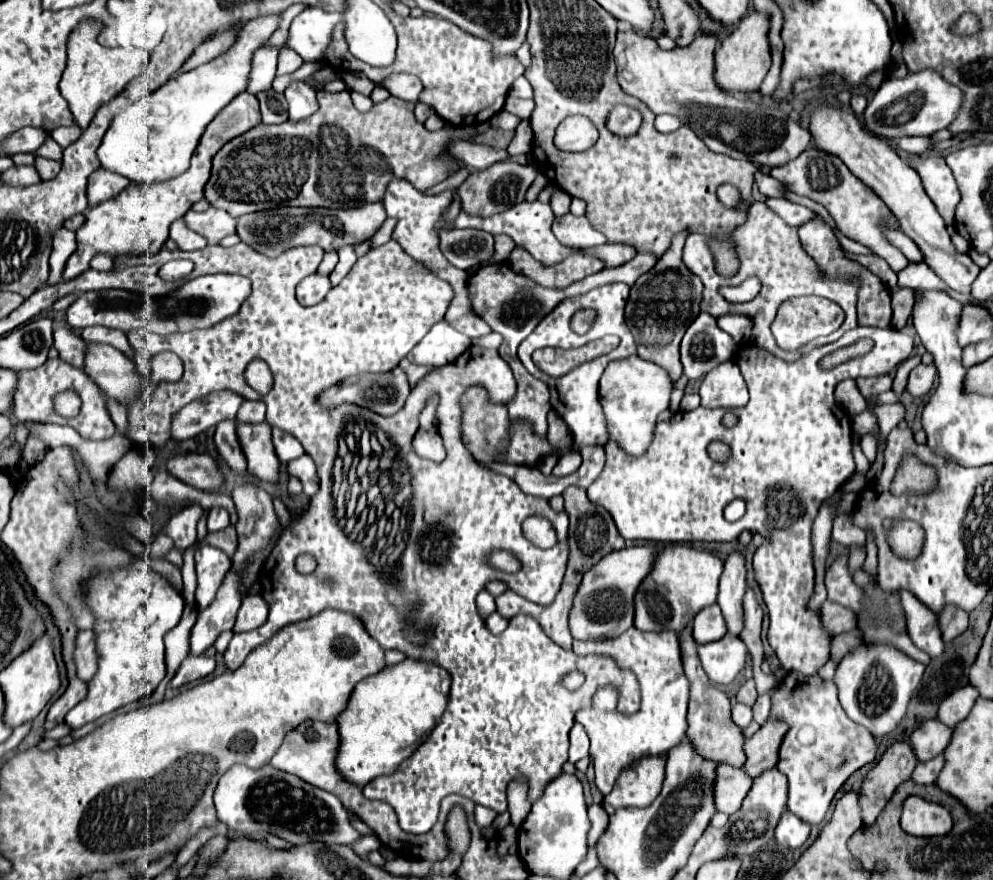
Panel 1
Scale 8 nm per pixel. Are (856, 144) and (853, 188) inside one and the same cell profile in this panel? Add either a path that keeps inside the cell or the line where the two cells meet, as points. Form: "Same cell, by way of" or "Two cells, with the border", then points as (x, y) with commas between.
Two cells, with the border (813, 144), (817, 148), (839, 157), (862, 183), (873, 189), (874, 193), (890, 209), (892, 215), (898, 219), (899, 230)

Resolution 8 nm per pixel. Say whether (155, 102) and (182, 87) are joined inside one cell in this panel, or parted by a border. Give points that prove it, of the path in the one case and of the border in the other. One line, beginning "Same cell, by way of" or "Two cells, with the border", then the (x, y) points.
Same cell, by way of (168, 98)

